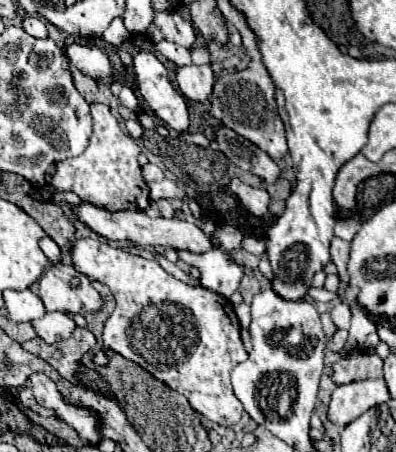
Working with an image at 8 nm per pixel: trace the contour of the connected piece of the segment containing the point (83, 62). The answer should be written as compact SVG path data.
M68 45L66 57L70 65L74 65L78 71L92 79L104 79L112 73L112 65L108 61L108 55L100 51L98 47L86 47L86 45Z

